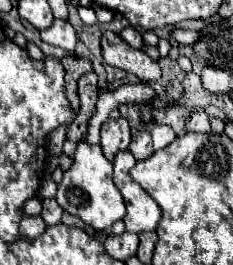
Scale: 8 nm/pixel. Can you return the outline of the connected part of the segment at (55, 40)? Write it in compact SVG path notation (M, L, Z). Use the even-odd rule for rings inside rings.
M53 20L53 24L45 30L41 30L39 36L43 42L47 42L51 46L59 46L67 52L73 52L75 44L77 44L77 34L75 34L73 26L65 20Z

